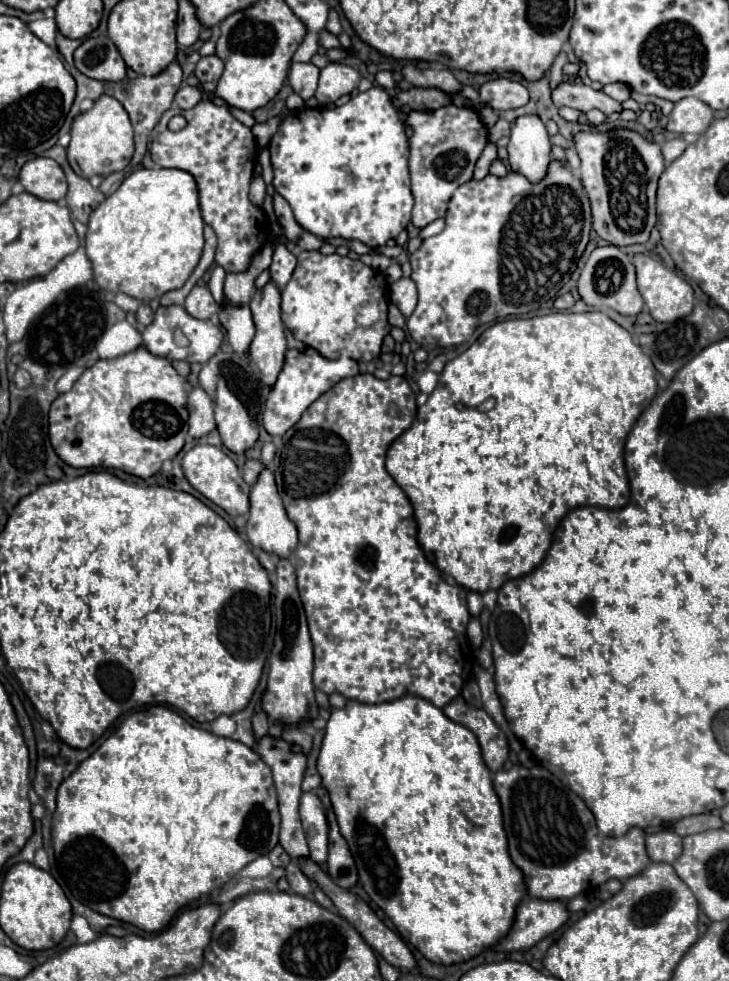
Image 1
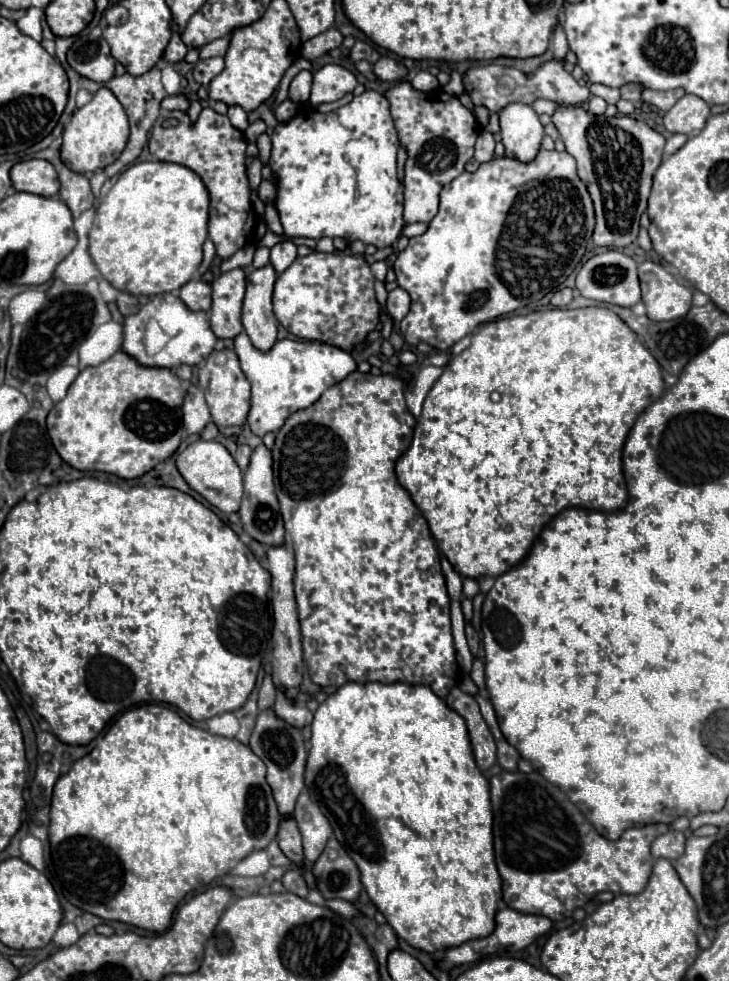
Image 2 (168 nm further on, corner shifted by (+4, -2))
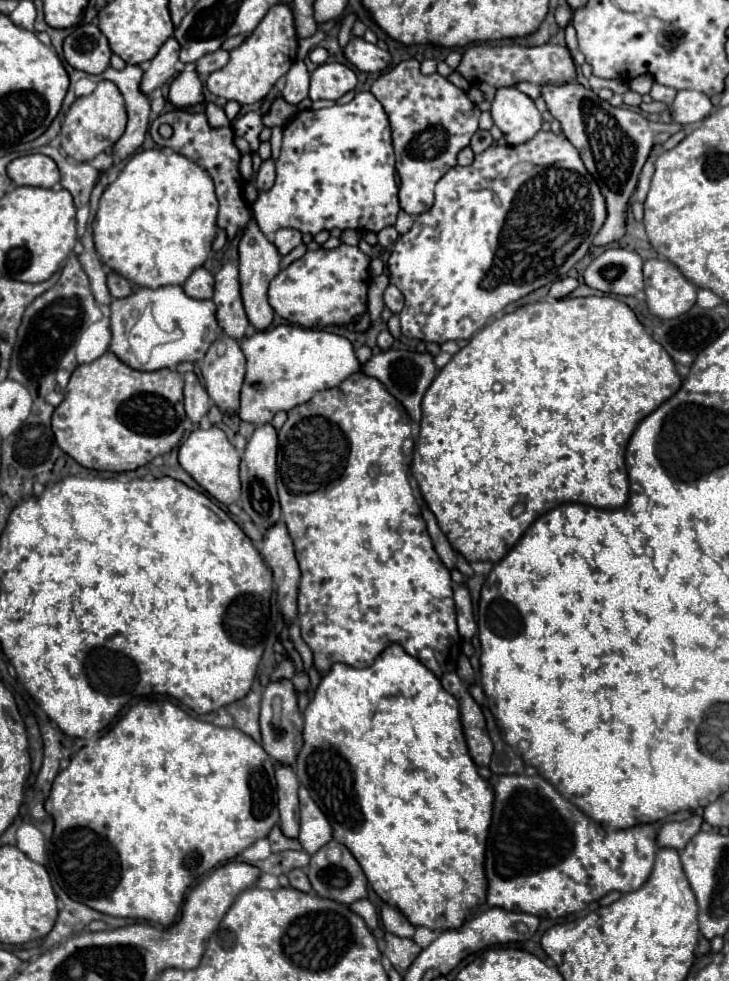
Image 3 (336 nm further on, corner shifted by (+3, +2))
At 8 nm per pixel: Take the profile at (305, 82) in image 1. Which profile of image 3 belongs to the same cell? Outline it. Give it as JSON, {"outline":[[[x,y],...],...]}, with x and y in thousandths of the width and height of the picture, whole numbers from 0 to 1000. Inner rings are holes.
{"outline":[[[405,62],[391,78],[394,78],[394,85],[385,97],[394,105],[407,107],[410,103],[416,103],[424,97],[424,74],[421,74],[418,64]]]}

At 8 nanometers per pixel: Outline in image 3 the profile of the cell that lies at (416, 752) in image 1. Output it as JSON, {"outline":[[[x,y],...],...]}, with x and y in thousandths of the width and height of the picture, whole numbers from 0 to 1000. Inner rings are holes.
{"outline":[[[545,655],[528,660],[528,664],[512,674],[509,680],[487,682],[473,676],[457,676],[454,682],[440,690],[429,713],[424,715],[418,727],[416,727],[416,761],[407,768],[405,774],[405,786],[410,792],[410,798],[424,804],[424,810],[438,821],[438,825],[446,829],[449,837],[457,843],[457,855],[471,859],[484,874],[490,874],[490,880],[495,882],[503,898],[514,906],[514,910],[534,923],[542,923],[553,929],[553,933],[569,943],[580,943],[588,947],[624,947],[632,945],[638,939],[638,933],[652,927],[654,923],[665,920],[665,890],[663,890],[663,876],[665,876],[665,855],[668,845],[674,841],[674,829],[676,829],[676,802],[657,792],[654,782],[649,774],[643,772],[635,743],[630,737],[630,719],[627,713],[613,706],[602,692],[572,672],[556,666],[556,662]]]}

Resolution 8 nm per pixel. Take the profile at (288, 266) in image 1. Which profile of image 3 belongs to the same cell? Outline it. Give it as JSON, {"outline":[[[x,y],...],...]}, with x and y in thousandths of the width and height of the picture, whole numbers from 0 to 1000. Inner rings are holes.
{"outline":[[[383,233],[377,240],[374,240],[374,248],[377,252],[383,254],[385,260],[394,260],[402,252],[413,250],[416,240],[407,235],[407,233]]]}

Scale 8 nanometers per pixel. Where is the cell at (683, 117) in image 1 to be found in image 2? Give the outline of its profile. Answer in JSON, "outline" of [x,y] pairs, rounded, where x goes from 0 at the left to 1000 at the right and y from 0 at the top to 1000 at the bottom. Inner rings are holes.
{"outline":[[[938,97],[914,117],[911,129],[919,136],[947,138],[949,134],[960,134],[974,119],[974,109],[966,101],[955,97]]]}

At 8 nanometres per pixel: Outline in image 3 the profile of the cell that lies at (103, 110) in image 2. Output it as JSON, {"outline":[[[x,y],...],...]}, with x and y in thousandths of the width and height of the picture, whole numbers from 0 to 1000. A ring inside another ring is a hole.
{"outline":[[[139,83],[125,97],[106,99],[97,107],[95,115],[89,117],[86,129],[84,129],[84,152],[103,164],[125,164],[133,160],[133,156],[141,156],[147,150],[158,148],[158,144],[171,134],[174,125],[174,113],[169,99],[152,83]]]}

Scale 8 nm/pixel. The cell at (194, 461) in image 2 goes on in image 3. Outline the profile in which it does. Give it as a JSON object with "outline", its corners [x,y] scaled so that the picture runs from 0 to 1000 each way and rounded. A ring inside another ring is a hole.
{"outline":[[[300,435],[267,437],[257,450],[246,456],[246,474],[298,511],[317,515],[328,511],[331,490],[328,490],[328,460],[314,452],[311,443]]]}

